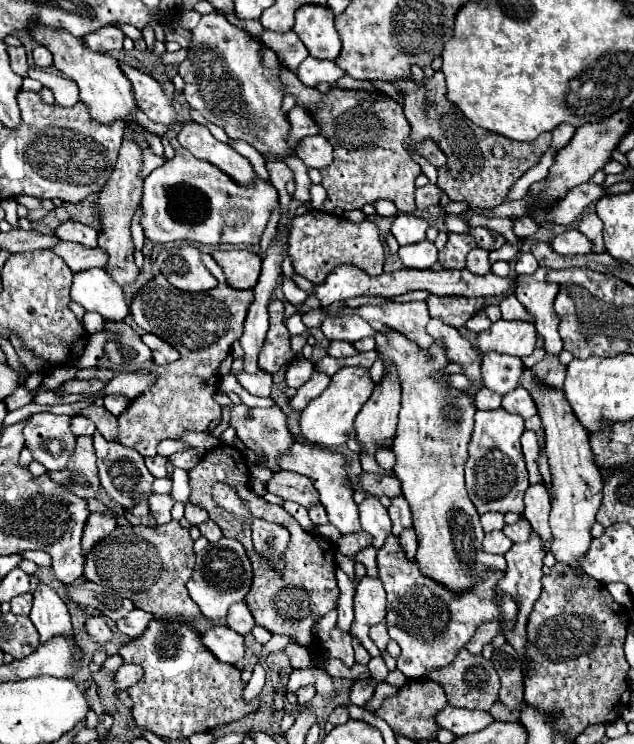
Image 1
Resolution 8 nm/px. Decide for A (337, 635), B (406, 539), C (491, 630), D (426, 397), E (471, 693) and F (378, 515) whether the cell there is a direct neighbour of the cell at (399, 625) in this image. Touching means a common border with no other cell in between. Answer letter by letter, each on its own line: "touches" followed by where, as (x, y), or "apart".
A: apart
B: touches (403, 551)
C: touches (482, 623)
D: touches (450, 589)
E: touches (448, 663)
F: touches (385, 542)

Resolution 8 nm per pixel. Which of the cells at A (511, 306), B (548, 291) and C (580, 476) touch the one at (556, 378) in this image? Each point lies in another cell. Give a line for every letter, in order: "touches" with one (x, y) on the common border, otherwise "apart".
A: apart
B: touches (552, 353)
C: touches (543, 382)

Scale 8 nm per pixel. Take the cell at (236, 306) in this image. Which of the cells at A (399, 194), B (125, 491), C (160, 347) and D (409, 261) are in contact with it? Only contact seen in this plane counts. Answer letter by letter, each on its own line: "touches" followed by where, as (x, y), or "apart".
A: apart
B: touches (131, 447)
C: touches (167, 343)
D: apart

